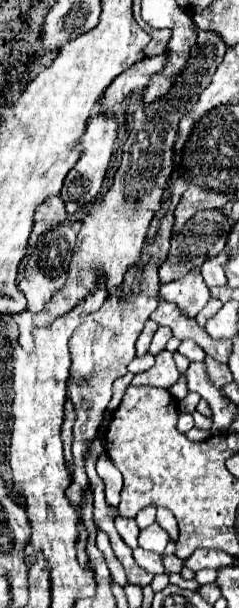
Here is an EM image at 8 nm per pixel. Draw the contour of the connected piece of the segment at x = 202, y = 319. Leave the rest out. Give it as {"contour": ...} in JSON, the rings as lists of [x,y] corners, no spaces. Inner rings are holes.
{"contour":[[[211,299],[203,309],[201,309],[201,313],[195,317],[197,319],[197,323],[199,323],[199,327],[205,327],[205,323],[219,311],[223,307],[223,303],[221,301],[217,301],[217,299]]]}

